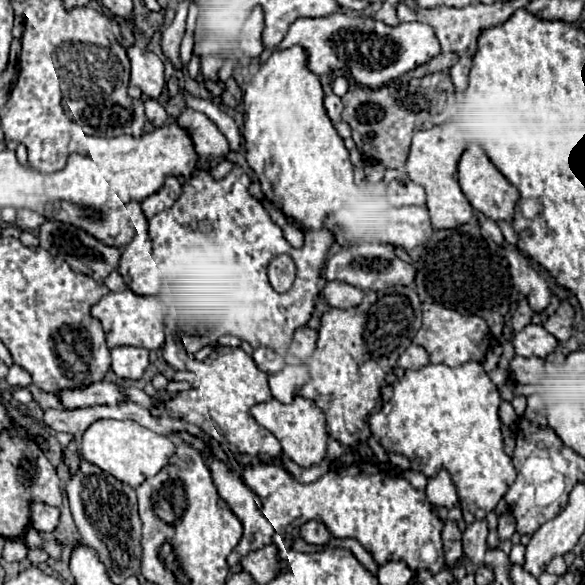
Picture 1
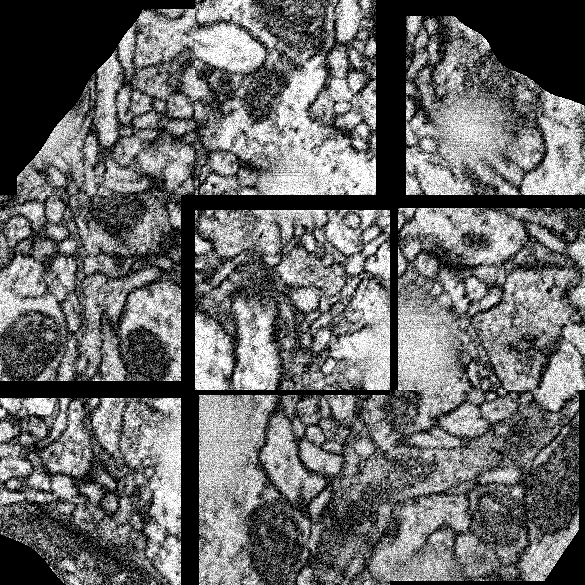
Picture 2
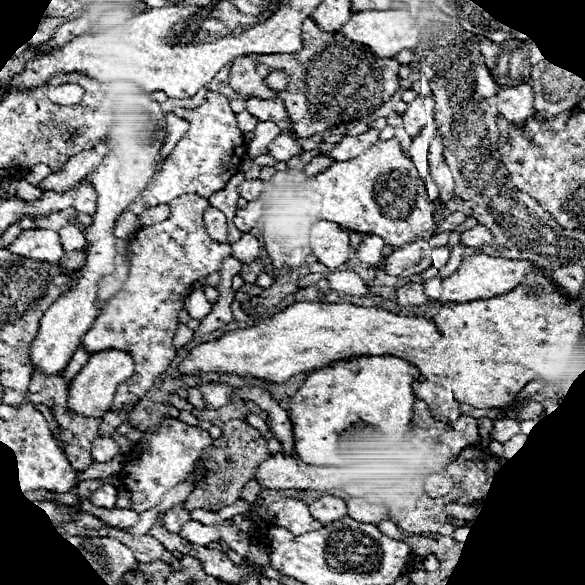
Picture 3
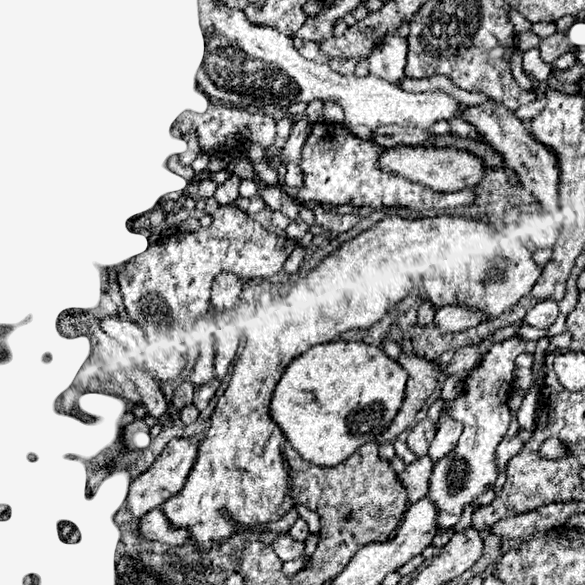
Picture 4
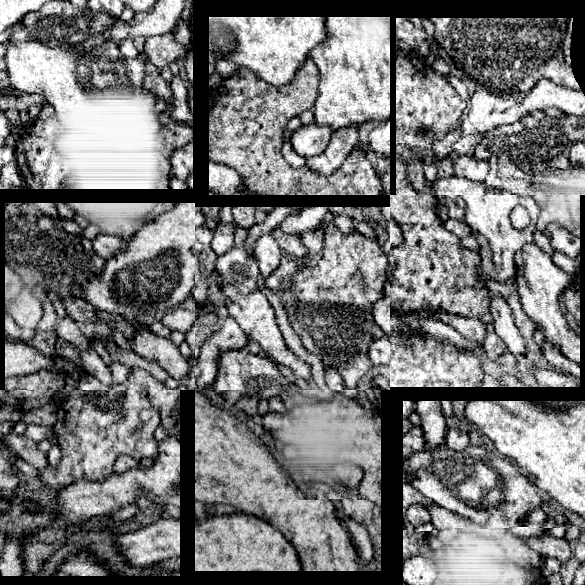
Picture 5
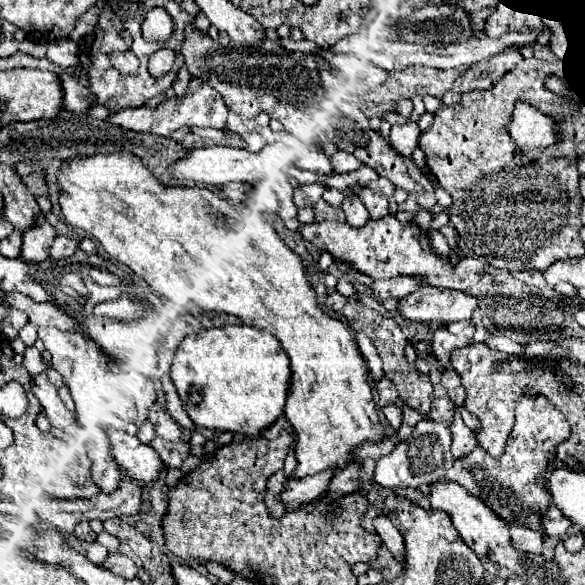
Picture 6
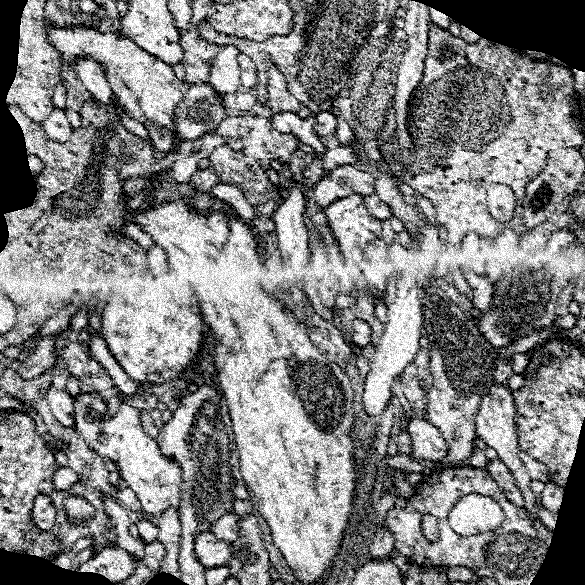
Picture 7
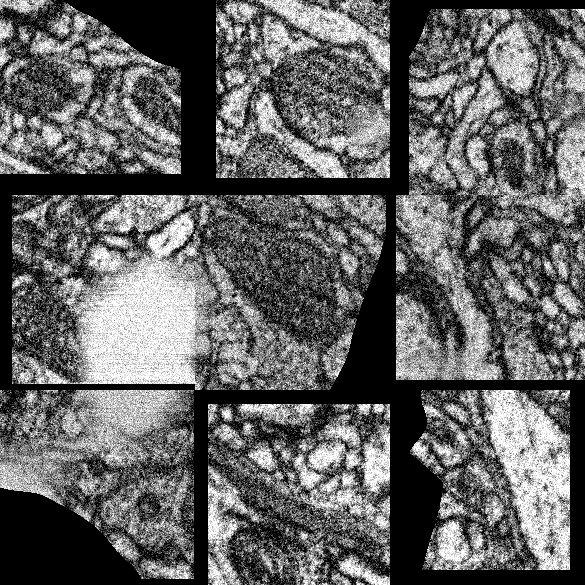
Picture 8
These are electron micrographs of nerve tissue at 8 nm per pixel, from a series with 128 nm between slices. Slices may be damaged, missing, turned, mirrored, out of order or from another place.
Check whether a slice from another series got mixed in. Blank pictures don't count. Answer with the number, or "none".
1

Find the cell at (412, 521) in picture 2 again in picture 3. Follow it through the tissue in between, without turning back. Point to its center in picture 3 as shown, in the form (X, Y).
(515, 104)

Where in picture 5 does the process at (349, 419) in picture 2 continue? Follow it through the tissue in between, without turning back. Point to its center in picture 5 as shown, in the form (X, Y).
(458, 191)

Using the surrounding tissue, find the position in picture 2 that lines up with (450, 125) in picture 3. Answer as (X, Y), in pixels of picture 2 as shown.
(437, 447)

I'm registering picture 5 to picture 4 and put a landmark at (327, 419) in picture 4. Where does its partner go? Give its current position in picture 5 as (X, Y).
(275, 43)

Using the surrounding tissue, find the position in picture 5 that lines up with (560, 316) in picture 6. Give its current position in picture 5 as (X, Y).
(549, 145)

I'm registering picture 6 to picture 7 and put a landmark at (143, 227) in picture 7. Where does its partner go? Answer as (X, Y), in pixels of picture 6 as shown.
(312, 439)

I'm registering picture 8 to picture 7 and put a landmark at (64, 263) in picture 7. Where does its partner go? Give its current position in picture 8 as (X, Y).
(164, 472)

